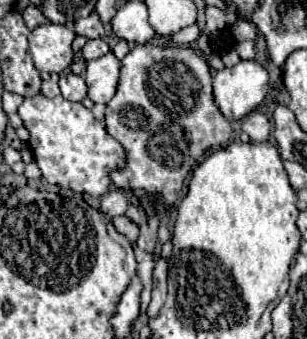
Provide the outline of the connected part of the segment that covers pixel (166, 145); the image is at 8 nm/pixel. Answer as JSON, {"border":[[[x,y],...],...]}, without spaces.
{"border":[[[136,44],[130,48],[130,52],[124,56],[122,60],[122,68],[120,68],[120,82],[118,82],[118,90],[114,94],[114,98],[106,104],[106,130],[112,138],[116,138],[124,150],[126,150],[126,164],[122,168],[116,168],[112,170],[110,178],[112,178],[112,184],[116,188],[122,188],[122,190],[146,190],[146,192],[158,192],[164,196],[166,202],[174,204],[178,200],[178,196],[182,196],[182,186],[184,186],[184,178],[186,174],[192,170],[192,164],[196,164],[208,148],[214,148],[214,146],[226,146],[232,138],[232,124],[224,118],[224,114],[220,114],[218,106],[214,104],[214,96],[212,96],[212,76],[210,76],[210,68],[208,68],[208,60],[206,56],[198,56],[192,48],[178,48],[178,46],[154,46],[154,44]]]}

